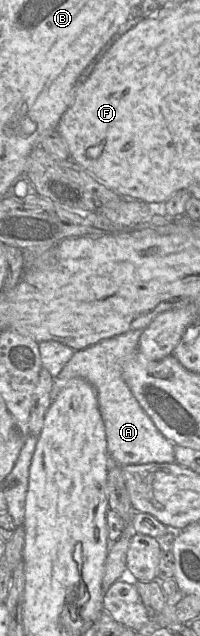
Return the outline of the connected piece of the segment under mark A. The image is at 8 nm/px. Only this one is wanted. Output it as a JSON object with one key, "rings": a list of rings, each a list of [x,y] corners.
{"rings":[[[142,330],[129,331],[75,351],[59,375],[53,378],[50,393],[52,402],[73,378],[82,378],[94,387],[105,426],[108,455],[113,464],[120,466],[175,462],[175,445],[156,428],[123,378],[123,365],[136,352],[141,333]]]}

